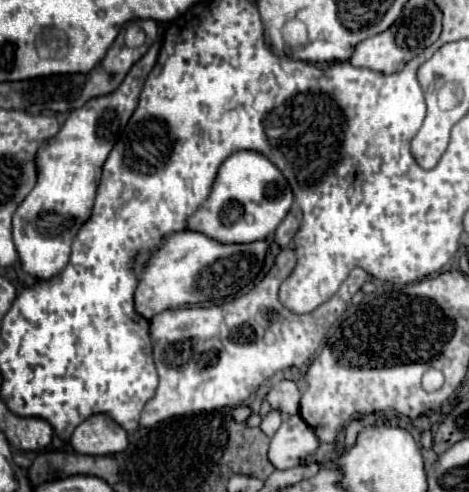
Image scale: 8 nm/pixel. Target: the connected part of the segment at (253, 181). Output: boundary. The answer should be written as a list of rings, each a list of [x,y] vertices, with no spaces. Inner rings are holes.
[[[240,150],[228,156],[220,166],[214,188],[206,204],[202,204],[202,208],[198,208],[198,212],[194,212],[194,216],[188,220],[188,230],[202,232],[224,244],[264,240],[274,234],[278,224],[286,218],[292,202],[294,192],[284,174],[272,162],[260,152]],[[244,214],[252,216],[254,222],[244,222]]]

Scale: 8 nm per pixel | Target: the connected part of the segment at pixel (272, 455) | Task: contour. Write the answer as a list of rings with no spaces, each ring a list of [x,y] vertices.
[[[290,416],[274,434],[268,460],[276,470],[288,470],[300,466],[308,456],[312,456],[318,450],[318,444],[314,430],[302,420],[302,416]]]

